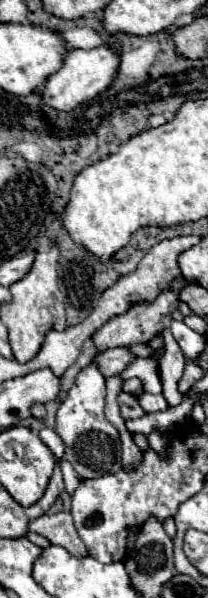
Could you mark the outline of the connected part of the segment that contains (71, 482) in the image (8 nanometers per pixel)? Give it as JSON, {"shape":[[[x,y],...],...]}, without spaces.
{"shape":[[[64,459],[64,461],[60,461],[60,465],[62,465],[65,489],[70,495],[72,495],[80,484],[80,475],[72,469],[72,465],[70,465],[66,459]]]}

